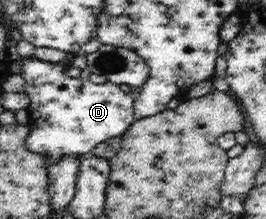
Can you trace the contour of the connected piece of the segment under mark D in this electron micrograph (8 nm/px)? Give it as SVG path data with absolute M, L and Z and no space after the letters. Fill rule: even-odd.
M38 58L20 60L20 76L25 79L30 103L26 108L29 132L23 147L29 152L43 155L49 163L63 157L81 157L91 154L102 142L122 136L134 123L133 93L125 93L118 84L96 84L81 77L72 78L60 64L41 62Z

